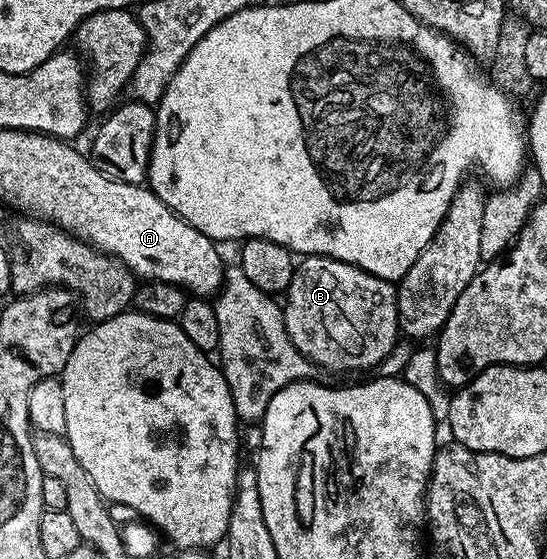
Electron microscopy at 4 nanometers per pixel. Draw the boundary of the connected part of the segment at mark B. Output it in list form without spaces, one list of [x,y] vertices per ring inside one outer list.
[[[304,256],[296,264],[293,283],[282,306],[285,331],[320,370],[374,370],[400,340],[399,302],[392,282],[382,281],[332,257]]]

